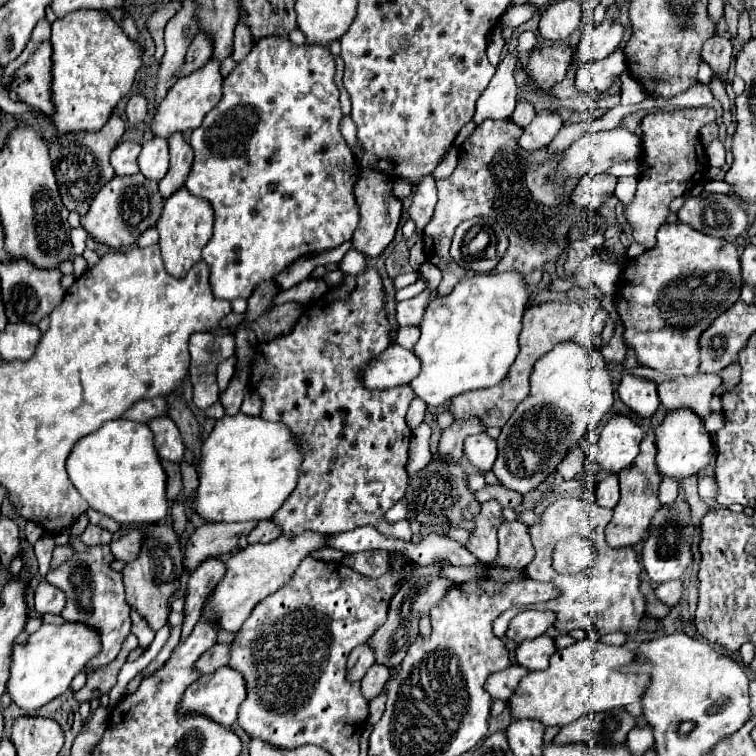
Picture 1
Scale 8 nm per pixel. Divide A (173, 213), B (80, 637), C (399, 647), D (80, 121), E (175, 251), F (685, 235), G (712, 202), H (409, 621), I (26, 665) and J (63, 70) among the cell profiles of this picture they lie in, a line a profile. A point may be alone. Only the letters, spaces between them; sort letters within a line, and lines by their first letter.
A E
B I
C H
D J
F
G

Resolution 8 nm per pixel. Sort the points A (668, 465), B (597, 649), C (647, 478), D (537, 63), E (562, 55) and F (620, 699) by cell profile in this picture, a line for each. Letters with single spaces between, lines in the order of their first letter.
A
B F
C
D E

